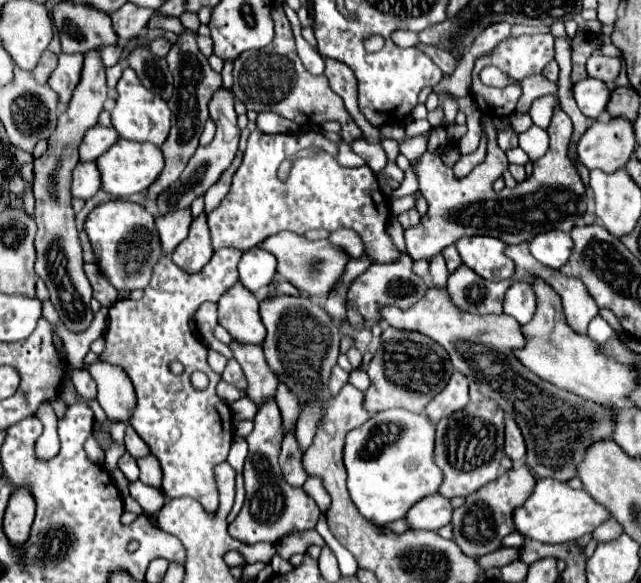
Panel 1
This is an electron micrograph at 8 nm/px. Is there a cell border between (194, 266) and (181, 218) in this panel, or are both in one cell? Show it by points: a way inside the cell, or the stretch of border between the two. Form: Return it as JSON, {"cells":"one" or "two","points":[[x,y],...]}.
{"cells":"two","points":[[170,255],[171,252],[174,252],[174,249],[176,249],[176,247],[188,236],[189,228],[192,224],[194,217]]}

